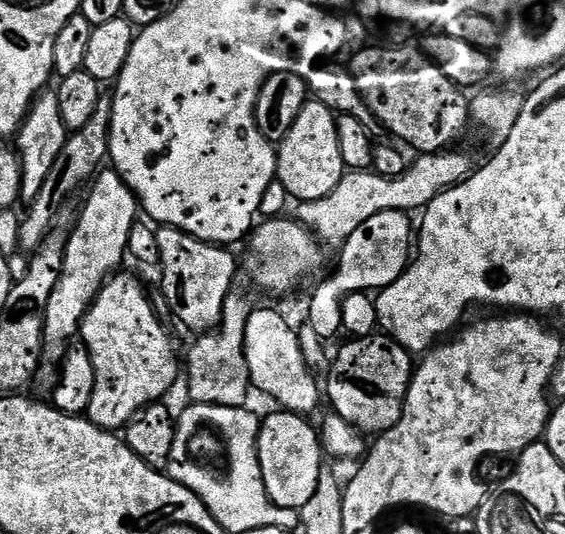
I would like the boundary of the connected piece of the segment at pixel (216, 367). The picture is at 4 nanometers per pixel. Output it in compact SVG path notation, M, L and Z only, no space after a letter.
M234 288L227 294L223 301L223 316L218 330L201 335L198 342L194 343L188 352L188 366L186 362L186 378L188 374L189 401L195 405L218 406L218 407L245 407L249 402L248 394L252 392L249 380L249 366L246 364L244 350L246 320L256 309L256 304L246 296L240 288Z

